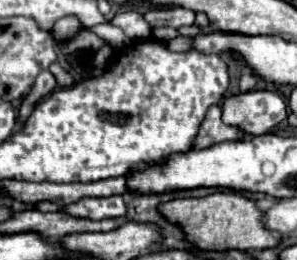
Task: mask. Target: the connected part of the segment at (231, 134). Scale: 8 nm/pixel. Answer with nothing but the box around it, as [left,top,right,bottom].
[193,105,247,149]

